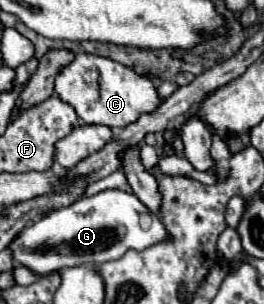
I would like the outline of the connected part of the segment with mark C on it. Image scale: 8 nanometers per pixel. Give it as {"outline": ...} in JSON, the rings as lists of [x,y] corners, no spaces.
{"outline":[[[77,54],[55,78],[55,90],[59,98],[71,104],[77,116],[85,124],[105,124],[111,128],[125,128],[133,124],[141,114],[153,112],[159,106],[157,88],[149,78],[135,74],[131,68],[113,62],[111,58],[95,54]]]}

